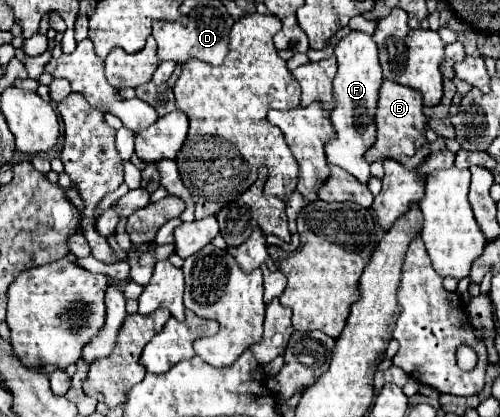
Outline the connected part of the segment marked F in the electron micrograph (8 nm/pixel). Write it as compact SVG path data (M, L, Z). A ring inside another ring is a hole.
M350 31L350 35L342 37L334 51L338 59L338 73L334 77L334 97L336 109L330 113L330 121L336 129L336 139L326 143L328 163L334 163L354 175L360 183L368 185L370 181L370 163L364 159L366 149L376 141L376 125L374 111L378 101L378 89L382 85L382 69L378 63L378 47L372 35L364 31Z

